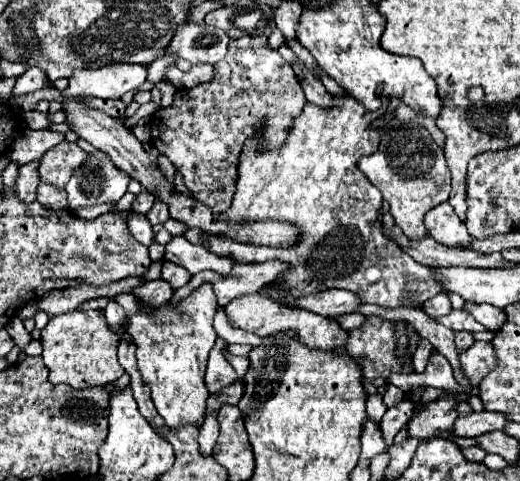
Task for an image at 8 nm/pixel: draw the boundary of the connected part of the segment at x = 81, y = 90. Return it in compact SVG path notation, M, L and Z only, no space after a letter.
M109 65L99 69L77 69L69 77L65 91L53 91L43 97L57 101L63 97L99 97L99 99L121 99L127 91L137 89L145 83L147 71L143 65Z

